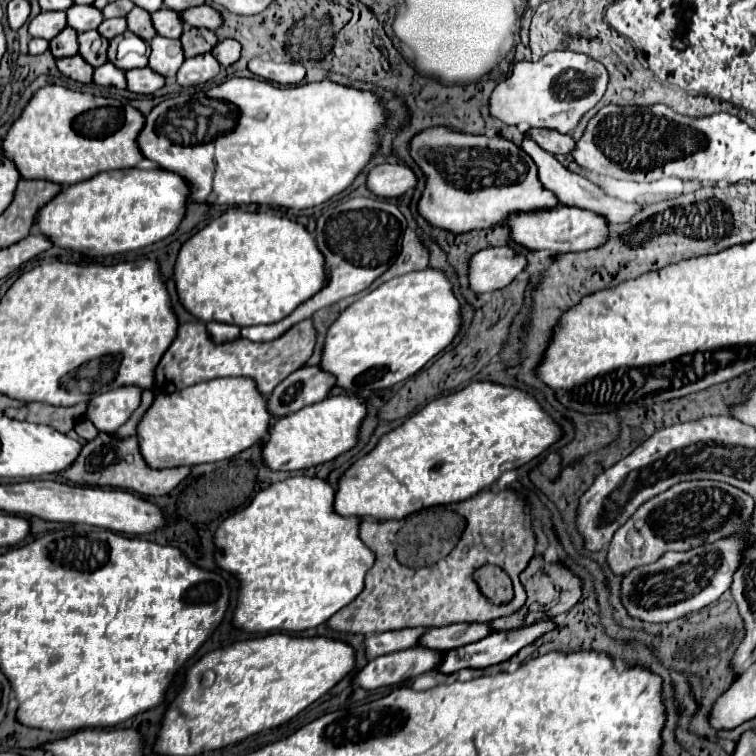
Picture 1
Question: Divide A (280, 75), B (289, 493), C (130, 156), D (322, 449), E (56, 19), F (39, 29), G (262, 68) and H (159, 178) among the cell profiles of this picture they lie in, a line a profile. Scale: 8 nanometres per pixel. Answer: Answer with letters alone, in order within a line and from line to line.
A G
B
C
D
E F
H

